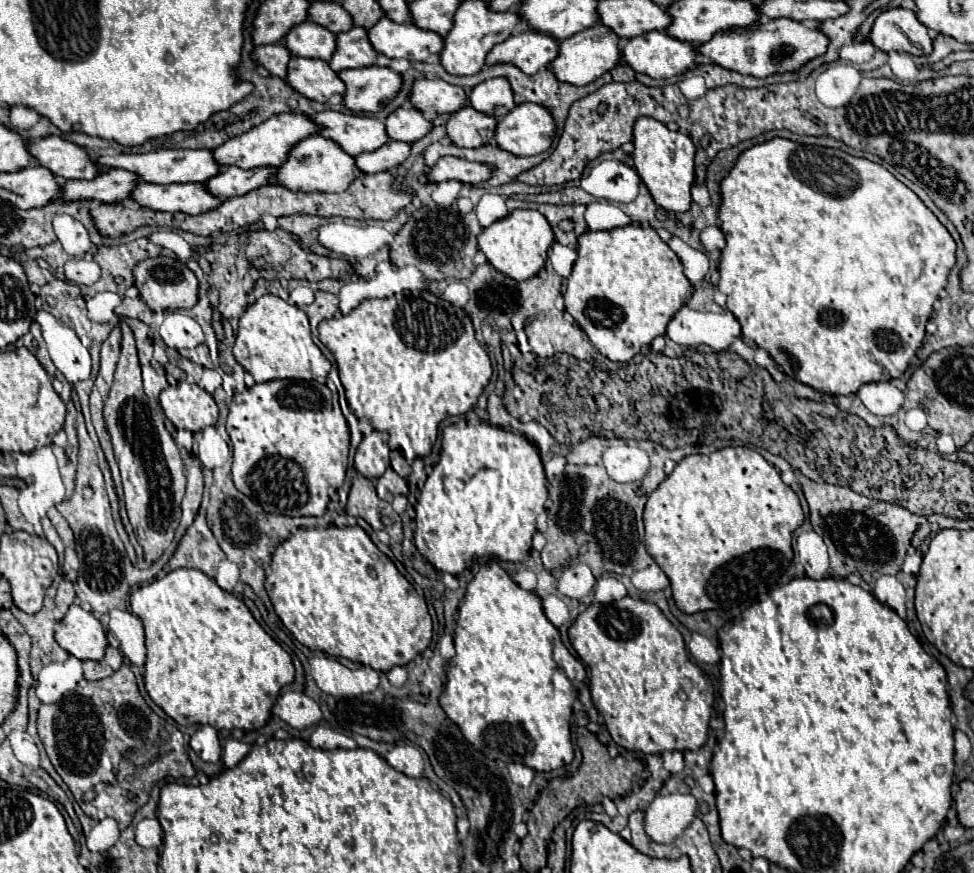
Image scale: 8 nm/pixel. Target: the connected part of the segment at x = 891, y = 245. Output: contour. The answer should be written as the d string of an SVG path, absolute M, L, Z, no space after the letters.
M772 138L770 142L756 144L738 156L738 162L730 174L720 182L722 206L718 218L722 220L722 232L726 238L724 260L720 258L720 292L726 296L726 308L740 320L742 336L756 342L756 346L768 350L776 366L796 382L802 382L822 394L848 396L856 394L860 386L868 382L886 382L900 378L910 360L916 356L924 342L926 322L932 316L932 306L940 292L946 288L948 274L956 264L956 242L940 220L926 208L926 204L884 166L866 158L850 156L842 150L822 146L802 146L792 140Z

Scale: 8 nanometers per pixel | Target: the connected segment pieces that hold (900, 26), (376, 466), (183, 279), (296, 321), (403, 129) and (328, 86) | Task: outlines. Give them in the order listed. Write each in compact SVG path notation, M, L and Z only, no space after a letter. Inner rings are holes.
M892 8L882 12L870 32L870 42L882 52L908 52L914 56L932 54L932 38L928 28L912 10Z
M374 430L370 436L364 436L364 440L360 442L356 456L354 456L354 466L362 476L376 480L390 466L389 437L388 432L378 430Z
M146 258L146 260L136 264L134 278L136 278L136 288L140 290L142 300L154 312L192 308L198 302L198 280L196 280L194 272L184 262L180 262L180 260L172 260L172 258Z
M264 294L246 308L238 322L232 354L236 362L254 376L256 382L270 382L276 378L316 380L326 378L332 368L320 348L312 342L308 316L298 306L274 294Z
M402 106L386 118L386 130L392 140L416 142L432 132L434 124L420 110L412 106Z
M294 56L288 64L288 84L316 102L326 102L332 94L344 94L346 86L324 60Z

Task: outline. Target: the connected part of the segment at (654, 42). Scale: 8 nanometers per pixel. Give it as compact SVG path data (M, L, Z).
M648 32L628 40L624 46L624 62L652 78L670 78L694 70L698 54L696 46L666 32Z

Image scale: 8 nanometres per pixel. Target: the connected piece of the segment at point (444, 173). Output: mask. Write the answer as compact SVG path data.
M442 156L428 180L430 182L442 182L442 180L460 180L464 184L472 184L478 186L482 182L488 182L492 178L494 166L490 164L480 164L480 162L468 162L464 158L454 158L454 156Z

